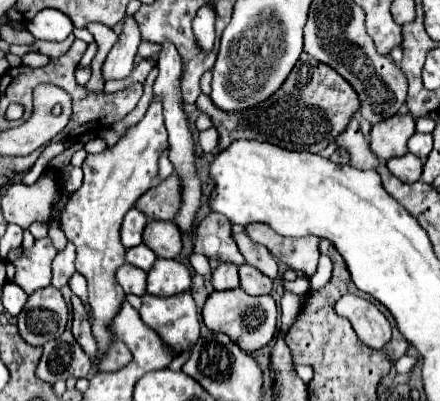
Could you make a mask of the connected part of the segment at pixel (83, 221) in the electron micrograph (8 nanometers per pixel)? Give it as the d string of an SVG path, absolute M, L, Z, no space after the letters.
M154 96L146 116L140 124L130 128L126 138L122 138L110 150L86 156L82 164L84 182L68 196L58 218L62 232L76 246L76 268L88 280L87 307L94 314L92 332L98 342L98 354L94 362L98 362L98 356L110 346L110 340L114 340L108 324L114 314L118 314L126 296L116 282L116 270L126 262L126 248L120 244L120 224L136 200L154 186L152 180L158 178L158 158L164 148L168 148L168 140L162 116L162 100Z

